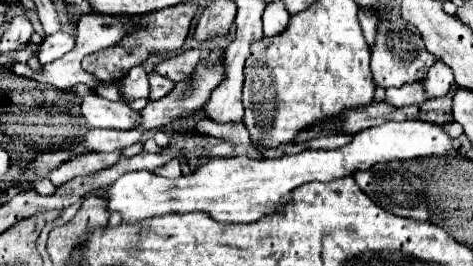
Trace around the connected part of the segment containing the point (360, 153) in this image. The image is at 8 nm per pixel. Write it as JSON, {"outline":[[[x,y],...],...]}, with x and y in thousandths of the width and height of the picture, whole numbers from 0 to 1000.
{"outline":[[[877,451],[814,459],[805,474],[755,496],[742,541],[712,564],[645,564],[624,586],[577,602],[543,602],[526,586],[446,594],[404,662],[383,662],[378,677],[349,677],[345,662],[311,639],[268,647],[222,707],[222,759],[230,797],[252,797],[260,812],[260,835],[290,835],[357,797],[438,797],[463,835],[522,842],[590,797],[611,759],[611,722],[645,684],[691,684],[704,669],[742,662],[751,639],[772,639],[801,609],[941,579],[958,586],[966,579],[966,556],[953,541],[953,519],[941,504],[937,474]]]}

